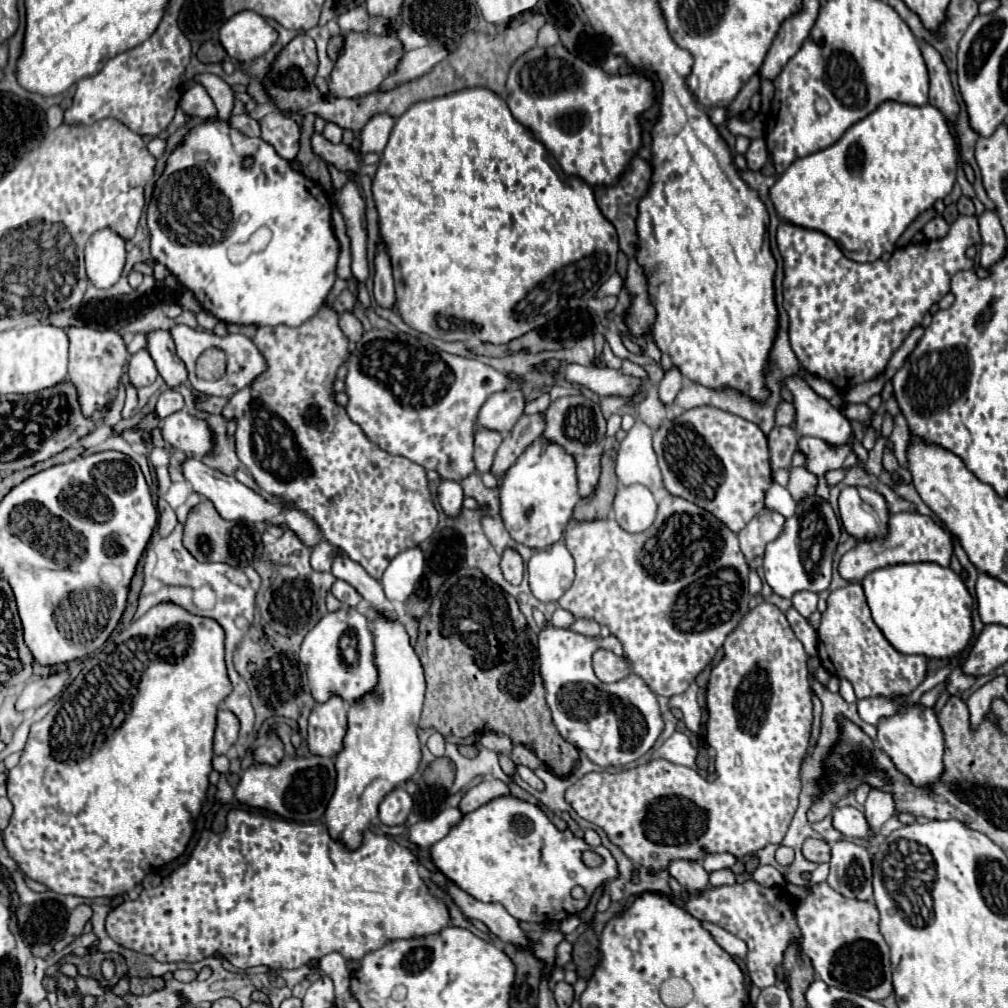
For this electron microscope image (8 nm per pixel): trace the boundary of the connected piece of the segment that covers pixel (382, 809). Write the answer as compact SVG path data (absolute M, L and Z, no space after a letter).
M403 787L391 791L379 805L379 819L383 825L405 825L413 809L413 799Z

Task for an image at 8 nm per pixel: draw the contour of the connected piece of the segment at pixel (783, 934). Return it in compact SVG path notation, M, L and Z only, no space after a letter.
M747 881L743 885L735 883L731 887L711 887L699 897L687 897L685 909L701 921L711 921L735 937L743 939L749 947L745 967L749 979L759 987L765 989L775 985L775 967L783 959L785 947L797 939L801 941L801 933L795 921L795 907L789 903L789 897L783 895L785 887L761 887L755 881Z

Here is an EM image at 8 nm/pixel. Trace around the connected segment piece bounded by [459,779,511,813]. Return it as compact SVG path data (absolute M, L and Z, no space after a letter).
M485 779L481 781L479 785L475 785L473 789L467 791L467 795L463 795L461 799L461 811L463 813L469 813L469 811L475 811L479 809L481 805L497 799L497 797L507 797L511 791L509 787L503 783L503 781L497 781L497 779Z

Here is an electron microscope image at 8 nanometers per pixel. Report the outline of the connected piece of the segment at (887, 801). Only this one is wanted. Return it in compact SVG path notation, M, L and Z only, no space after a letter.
M875 787L869 791L869 797L865 801L865 817L869 825L873 825L873 829L879 829L889 817L895 815L895 811L897 807L895 807L893 793Z

